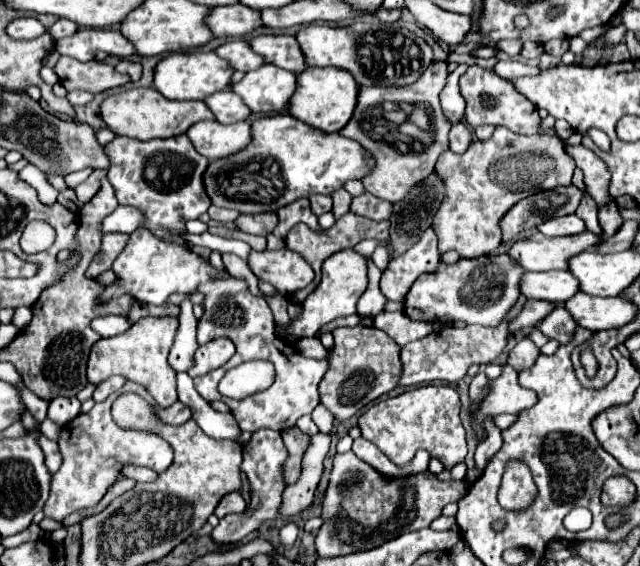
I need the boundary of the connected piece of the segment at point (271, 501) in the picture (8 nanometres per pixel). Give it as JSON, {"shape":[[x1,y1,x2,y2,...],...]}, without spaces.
{"shape":[[267,428,253,432,253,436,247,444,247,450,243,454,243,464,241,464,241,470,249,478,251,502,243,513,228,514,220,519,217,530,215,527,211,533,211,537,215,542,230,543,239,541,257,530,265,520,273,520,277,516,277,510,279,510,279,504,281,504,281,492,285,488,285,482,281,478,281,474,283,474,281,466,283,466,285,460,287,460,287,450,285,450,285,444,283,444,279,432,267,430]]}

